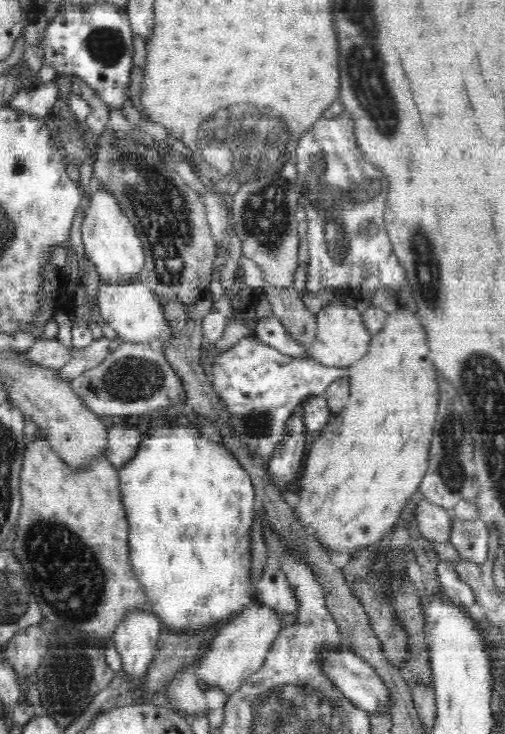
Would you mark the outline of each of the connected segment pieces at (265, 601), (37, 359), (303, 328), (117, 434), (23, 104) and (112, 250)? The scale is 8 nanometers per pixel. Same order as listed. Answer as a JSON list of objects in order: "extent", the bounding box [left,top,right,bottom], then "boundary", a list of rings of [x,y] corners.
[{"extent":[256,564,298,614],"boundary":[[[266,564],[256,588],[261,604],[278,609],[282,614],[298,612],[298,599],[281,567]]]},{"extent":[17,338,75,370],"boundary":[[[38,338],[38,340],[25,351],[17,351],[23,360],[32,364],[58,370],[62,368],[69,360],[72,360],[75,351],[66,347],[62,342],[54,339]]]},{"extent":[260,286,317,349],"boundary":[[[269,286],[260,294],[260,296],[268,298],[273,314],[280,319],[290,336],[309,349],[317,334],[317,320],[316,315],[306,309],[300,295],[300,288],[293,287],[291,290],[280,290],[278,287]]]},{"extent":[105,424,140,468],"boundary":[[[118,424],[107,432],[105,457],[117,468],[128,463],[140,448],[140,431],[128,424]]]},{"extent":[7,81,62,118],"boundary":[[[54,81],[35,85],[32,90],[18,91],[13,97],[7,108],[17,112],[41,118],[52,112],[56,100],[62,96],[58,89],[58,84]]]},{"extent":[81,186,145,283],"boundary":[[[104,186],[89,198],[89,205],[84,210],[85,217],[81,225],[82,241],[86,258],[94,263],[99,278],[104,283],[130,283],[137,278],[145,258],[142,255],[142,245],[138,238],[137,229],[130,223],[129,217],[121,209],[121,203]]]}]

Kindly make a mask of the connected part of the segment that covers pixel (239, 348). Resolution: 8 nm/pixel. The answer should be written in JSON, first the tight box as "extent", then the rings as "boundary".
{"extent":[195,336,350,462],"boundary":[[[257,336],[244,337],[236,344],[214,359],[214,372],[212,372],[211,389],[215,393],[216,402],[223,404],[225,415],[222,417],[206,417],[201,414],[200,422],[195,425],[195,430],[204,440],[212,440],[215,443],[222,442],[224,446],[231,449],[232,443],[229,439],[235,439],[241,446],[248,448],[251,458],[258,458],[260,462],[268,462],[276,454],[276,449],[284,442],[286,436],[292,434],[288,429],[289,419],[296,413],[298,404],[310,394],[323,395],[335,380],[346,378],[350,374],[349,367],[338,368],[336,366],[324,366],[316,362],[311,355],[309,358],[295,359],[282,354],[273,345],[266,344]]]}

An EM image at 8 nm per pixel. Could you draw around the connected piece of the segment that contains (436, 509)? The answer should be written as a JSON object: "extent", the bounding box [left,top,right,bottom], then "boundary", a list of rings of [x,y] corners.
{"extent":[414,497,454,542],"boundary":[[[424,497],[416,505],[414,518],[422,537],[431,542],[449,542],[454,520],[452,510],[444,509]]]}

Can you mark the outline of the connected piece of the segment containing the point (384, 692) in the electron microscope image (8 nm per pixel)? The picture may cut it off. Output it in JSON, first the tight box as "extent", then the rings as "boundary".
{"extent":[324,648,392,714],"boundary":[[[346,648],[345,651],[330,651],[324,666],[324,672],[356,707],[365,709],[369,713],[385,711],[389,714],[392,707],[392,693],[389,692],[388,685],[368,662],[354,655],[351,648]]]}

